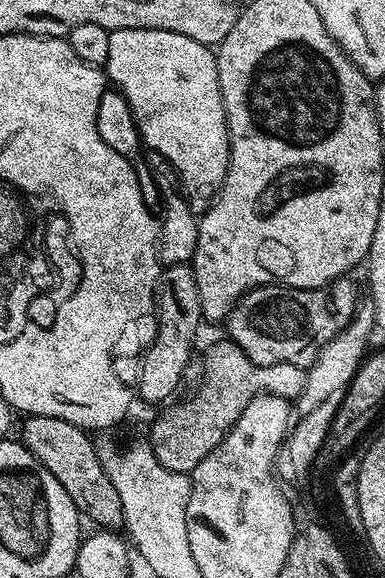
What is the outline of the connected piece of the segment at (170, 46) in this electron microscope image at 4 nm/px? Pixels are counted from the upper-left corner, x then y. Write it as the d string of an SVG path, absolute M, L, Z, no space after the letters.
M116 30L108 38L104 71L109 83L128 102L141 143L145 147L147 144L151 153L164 157L174 167L181 187L187 193L217 193L230 165L230 135L220 94L215 53L205 44L168 30Z

